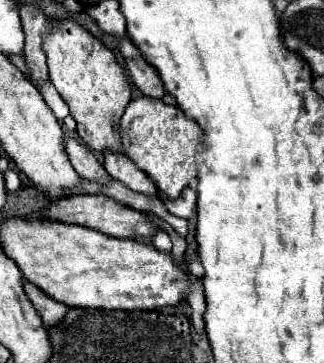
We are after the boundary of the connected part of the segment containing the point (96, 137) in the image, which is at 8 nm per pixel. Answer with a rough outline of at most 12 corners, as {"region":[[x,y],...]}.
{"region":[[73,19],[43,35],[49,79],[95,151],[121,151],[131,85]]}

